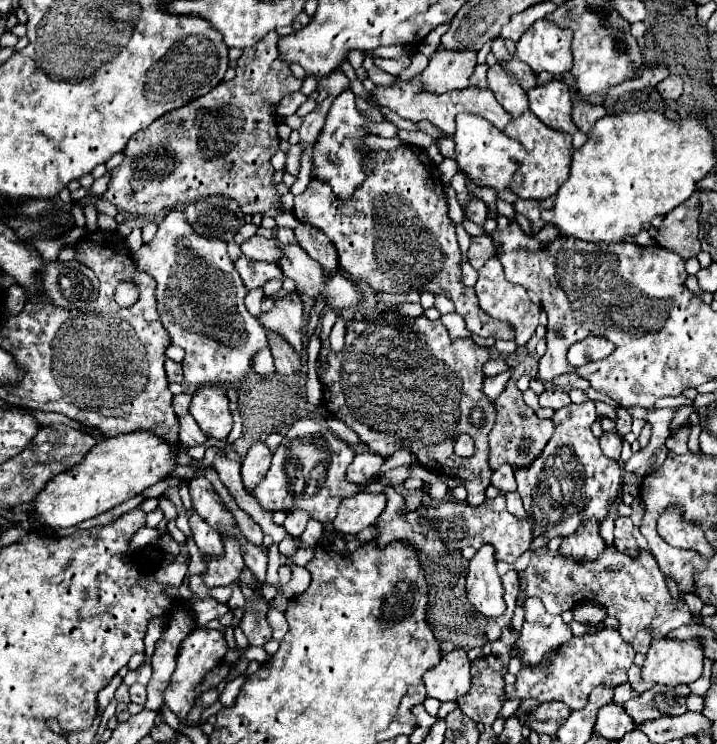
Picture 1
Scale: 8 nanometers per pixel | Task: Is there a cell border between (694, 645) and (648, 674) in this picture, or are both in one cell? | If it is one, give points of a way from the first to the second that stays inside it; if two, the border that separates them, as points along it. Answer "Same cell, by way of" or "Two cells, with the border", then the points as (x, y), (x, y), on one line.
Same cell, by way of (672, 659)

